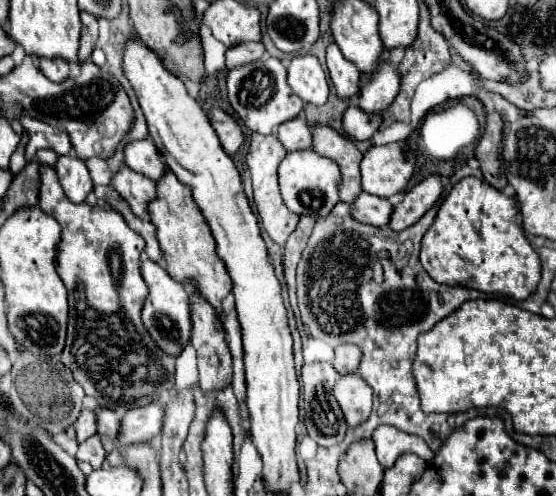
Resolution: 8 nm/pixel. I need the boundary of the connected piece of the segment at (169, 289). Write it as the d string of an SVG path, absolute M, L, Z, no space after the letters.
M144 261L142 263L142 277L150 289L144 307L142 307L142 323L146 327L146 331L150 333L152 341L166 353L172 357L178 357L180 351L190 343L190 333L192 333L192 309L190 309L190 295L186 291L186 287L178 285L178 281L174 281L164 267L160 267L154 261Z

